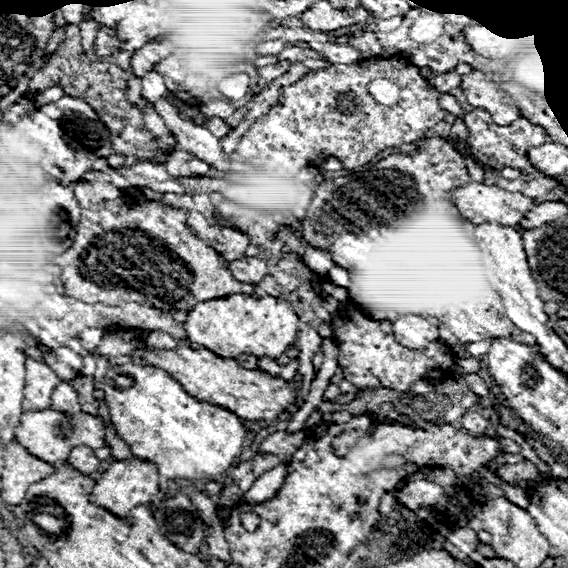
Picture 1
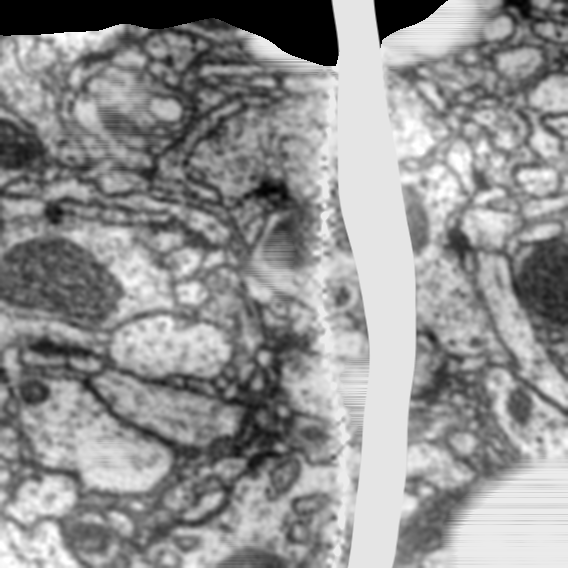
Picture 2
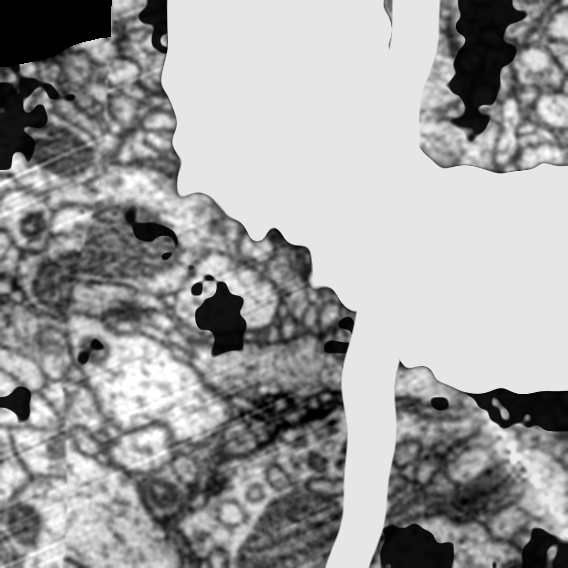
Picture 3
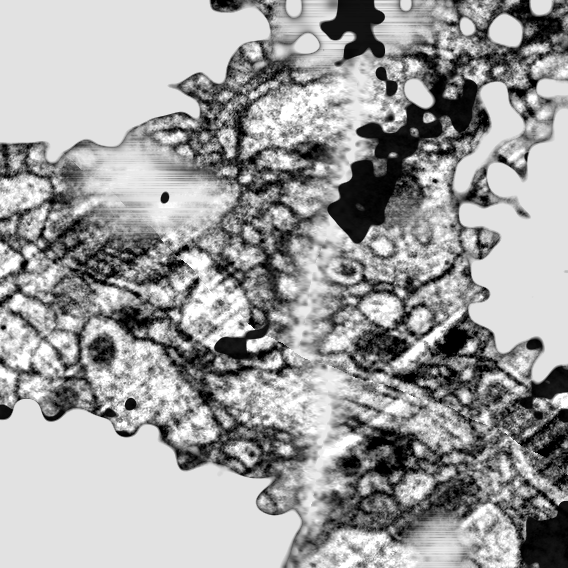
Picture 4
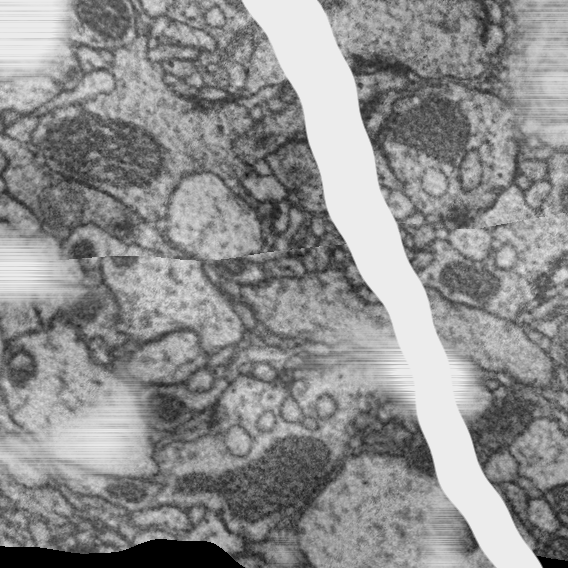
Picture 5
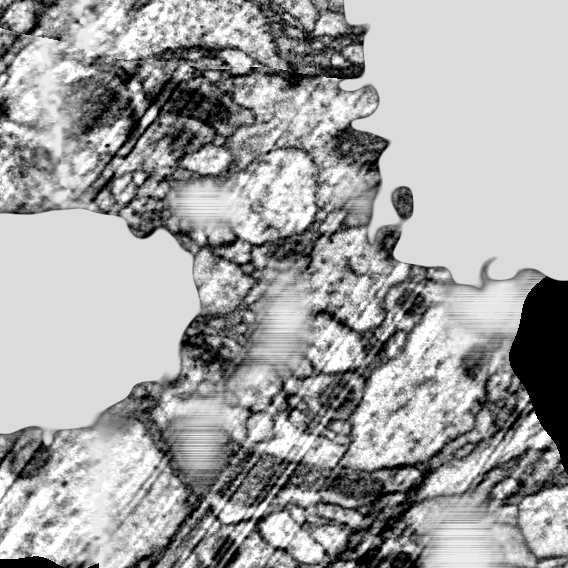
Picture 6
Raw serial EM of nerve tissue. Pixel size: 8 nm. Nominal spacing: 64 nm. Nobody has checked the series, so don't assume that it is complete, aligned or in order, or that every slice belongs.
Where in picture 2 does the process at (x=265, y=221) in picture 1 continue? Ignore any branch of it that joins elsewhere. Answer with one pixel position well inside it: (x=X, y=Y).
(x=215, y=259)

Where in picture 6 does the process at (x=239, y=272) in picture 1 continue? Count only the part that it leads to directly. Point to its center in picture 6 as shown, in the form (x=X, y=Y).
(x=210, y=161)

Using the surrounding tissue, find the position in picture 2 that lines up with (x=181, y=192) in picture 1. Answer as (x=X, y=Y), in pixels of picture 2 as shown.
(x=116, y=211)

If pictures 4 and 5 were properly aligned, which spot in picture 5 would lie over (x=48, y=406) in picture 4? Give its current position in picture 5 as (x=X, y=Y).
(x=65, y=316)

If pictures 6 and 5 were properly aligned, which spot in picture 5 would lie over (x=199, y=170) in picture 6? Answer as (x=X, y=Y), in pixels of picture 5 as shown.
(x=278, y=200)

